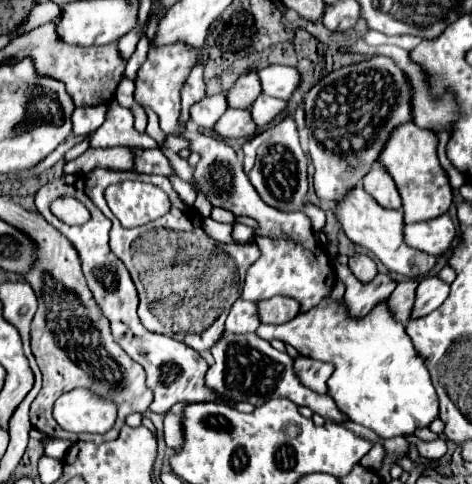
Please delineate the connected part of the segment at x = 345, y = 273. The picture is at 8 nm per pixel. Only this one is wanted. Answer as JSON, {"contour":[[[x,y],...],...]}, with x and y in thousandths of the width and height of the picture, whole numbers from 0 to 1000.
{"contour":[[[697,525],[710,570],[731,583],[731,624],[744,645],[744,653],[773,653],[803,620],[816,620],[837,599],[841,583],[820,566],[799,566],[786,583],[765,583],[748,570],[735,545],[722,545],[710,525]]]}

